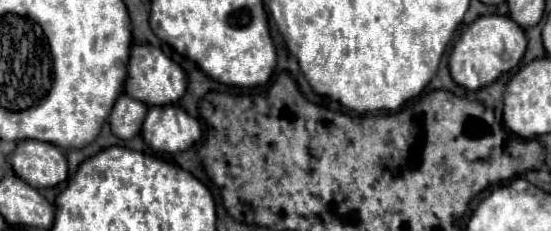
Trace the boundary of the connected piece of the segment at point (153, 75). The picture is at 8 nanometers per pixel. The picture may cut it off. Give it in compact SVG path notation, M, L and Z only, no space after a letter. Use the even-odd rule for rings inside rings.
M135 44L131 48L131 60L127 67L125 92L131 98L137 98L149 106L177 104L181 100L183 92L186 92L185 72L179 64L175 64L171 58L167 58L161 48L155 48L151 44Z

